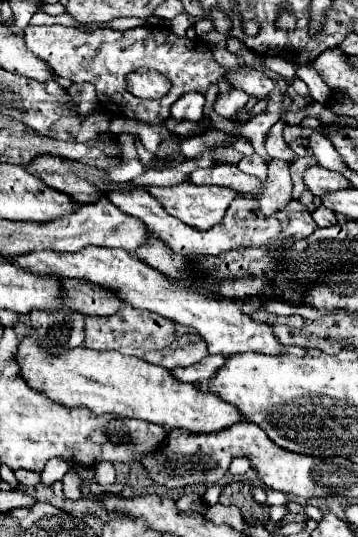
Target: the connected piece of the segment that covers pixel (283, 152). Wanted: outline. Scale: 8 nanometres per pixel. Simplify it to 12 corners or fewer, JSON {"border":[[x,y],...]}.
{"border":[[280,118],[270,129],[266,151],[272,159],[294,163],[298,157],[286,145]]}

